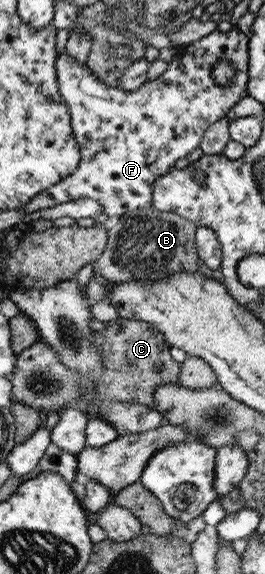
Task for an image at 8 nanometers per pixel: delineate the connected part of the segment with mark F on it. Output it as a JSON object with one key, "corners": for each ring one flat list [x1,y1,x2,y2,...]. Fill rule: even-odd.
{"corners":[[216,29,188,46,177,48,173,61,163,75,155,81,148,80,139,90,131,93,103,84,91,69,71,59,66,49,63,49,57,62,58,87,62,91,63,99,70,104,70,113,74,117,74,134,81,147,81,165,74,174,43,191,33,201,23,205,19,211,23,215,29,215,38,209,50,208,75,199,87,199,87,197,97,200,104,207,103,213,109,216,110,222,131,211,149,209,153,206,154,185,158,179,161,179,160,175,175,169,177,159,186,158,191,151,199,148,205,129,226,118,237,103,249,96,247,69,249,69,248,36,239,29,227,32],[195,57,197,57,197,95,195,95,195,73,193,73],[219,61,229,61,233,67,233,80,227,86,215,84,215,63]]}

